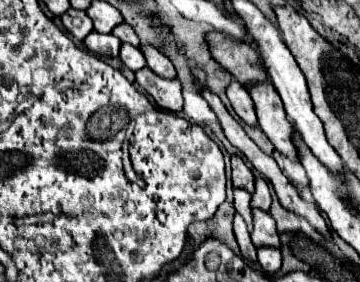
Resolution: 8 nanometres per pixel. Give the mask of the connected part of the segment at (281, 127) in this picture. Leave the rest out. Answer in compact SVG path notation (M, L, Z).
M252 83L246 89L254 101L260 129L266 133L278 153L286 155L290 161L298 161L292 139L292 131L296 131L296 127L292 127L292 121L284 111L284 103L280 103L280 95L276 95L272 83Z

